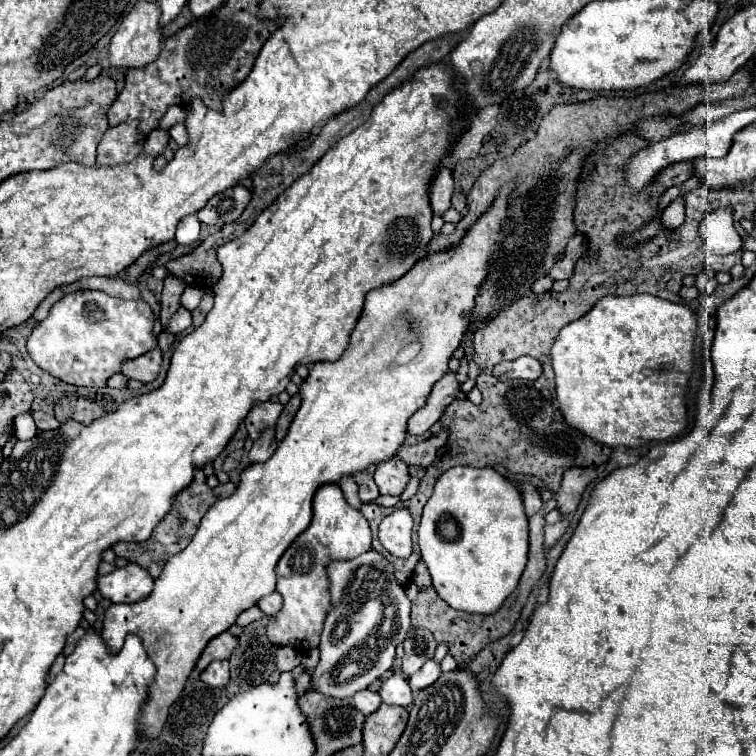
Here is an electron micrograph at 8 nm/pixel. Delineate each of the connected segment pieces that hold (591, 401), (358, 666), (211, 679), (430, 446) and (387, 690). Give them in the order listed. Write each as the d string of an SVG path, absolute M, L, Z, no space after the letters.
M654 295L604 297L586 315L568 323L552 345L552 369L556 401L568 425L588 439L608 447L640 447L650 441L666 441L686 427L684 385L692 371L692 343L698 335L698 319L686 307Z
M374 549L350 561L328 565L332 607L320 637L320 663L312 671L310 687L326 697L348 699L380 679L394 661L394 651L410 627L410 599L394 579L386 557Z
M212 661L200 675L200 679L210 687L226 687L230 681L228 661Z
M440 431L438 435L434 435L434 437L426 439L426 441L420 441L420 443L416 443L416 445L412 445L412 447L408 447L408 445L400 447L400 451L398 451L396 455L398 455L402 461L406 461L408 465L428 467L428 465L434 461L436 451L444 445L446 437L448 437L448 433L446 433L446 431Z
M394 673L388 679L384 679L380 687L380 697L382 697L382 703L386 705L408 707L412 703L412 691L408 687L406 677L400 673Z

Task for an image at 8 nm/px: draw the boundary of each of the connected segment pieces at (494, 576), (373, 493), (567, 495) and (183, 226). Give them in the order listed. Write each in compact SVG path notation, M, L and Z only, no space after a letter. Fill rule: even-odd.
M452 467L444 471L424 507L418 537L422 561L432 575L436 593L452 609L464 613L490 615L498 611L500 603L504 603L504 599L518 587L528 559L528 519L524 515L522 495L512 487L512 483L508 483L508 479L490 467Z
M368 479L368 481L364 481L364 483L360 485L360 499L362 499L362 503L374 501L378 495L380 495L380 493L378 493L378 487L376 487L376 483L374 483L372 479Z
M574 467L574 469L564 471L560 489L556 491L556 509L558 509L562 515L572 513L572 511L578 507L586 485L588 485L594 477L596 477L596 469L594 469L594 467L582 467L582 469Z
M188 215L178 223L178 231L176 231L176 243L178 245L192 245L200 235L200 221L196 219L196 215Z

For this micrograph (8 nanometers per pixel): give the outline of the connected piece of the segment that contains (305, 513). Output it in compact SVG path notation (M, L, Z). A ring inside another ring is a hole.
M498 199L496 207L492 207L492 211L488 211L488 215L484 215L484 219L480 219L472 231L468 231L468 237L464 237L464 243L460 243L456 251L426 255L396 283L370 291L366 295L362 315L350 333L350 343L340 359L334 363L312 365L308 379L302 381L298 391L302 405L274 455L264 463L246 467L234 495L216 501L206 511L188 547L166 561L162 575L154 581L154 589L146 599L128 605L110 605L106 609L102 635L110 651L120 651L124 637L128 633L136 633L142 637L142 643L158 669L148 697L148 707L144 707L142 737L156 735L156 731L160 731L168 715L168 707L182 693L186 679L206 643L228 631L240 611L250 609L262 597L274 593L274 567L290 543L304 533L304 529L308 529L312 521L312 499L318 487L338 483L342 477L354 477L356 473L366 471L370 465L388 461L404 443L408 419L426 405L434 383L448 371L448 361L466 333L464 315L472 311L476 287L480 287L480 279L484 279L484 271L488 271L488 259L496 255L492 235L496 235L496 227L500 227L500 223L504 223L504 199Z

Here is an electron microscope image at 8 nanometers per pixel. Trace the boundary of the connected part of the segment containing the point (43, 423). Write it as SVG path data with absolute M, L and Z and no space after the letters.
M32 411L32 417L34 417L38 429L56 429L60 425L54 415L48 415L44 411Z

